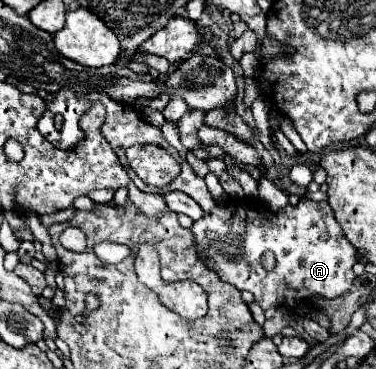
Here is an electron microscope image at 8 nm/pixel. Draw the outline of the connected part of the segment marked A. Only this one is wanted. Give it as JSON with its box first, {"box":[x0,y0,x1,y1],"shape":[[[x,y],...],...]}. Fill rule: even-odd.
{"box":[38,89,360,311],"shape":[[[68,89],[54,93],[50,99],[46,99],[44,115],[38,119],[38,131],[46,133],[46,139],[54,143],[54,147],[58,149],[66,149],[66,151],[76,149],[78,141],[82,141],[84,137],[78,119],[82,115],[82,109],[86,109],[94,101],[102,101],[102,105],[106,107],[106,121],[102,123],[102,135],[112,145],[114,153],[120,159],[120,165],[126,169],[131,181],[140,191],[158,193],[158,195],[164,195],[168,191],[182,191],[202,207],[204,217],[195,221],[191,227],[196,239],[194,245],[198,249],[198,257],[202,257],[206,267],[210,267],[222,281],[234,285],[240,291],[250,291],[254,295],[254,301],[264,311],[270,307],[286,307],[288,311],[294,311],[298,303],[312,301],[312,297],[334,299],[350,289],[352,281],[356,279],[352,267],[356,265],[360,255],[358,249],[354,249],[354,245],[344,237],[344,231],[336,223],[328,203],[316,203],[306,195],[302,195],[296,207],[286,205],[278,211],[270,211],[260,199],[246,201],[244,207],[226,209],[210,195],[204,177],[198,177],[188,165],[188,161],[165,140],[160,127],[154,127],[146,119],[142,119],[142,113],[134,105],[114,101],[106,95],[96,95],[96,93],[72,95],[72,91]],[[56,113],[64,117],[62,131],[54,129]],[[144,144],[154,144],[164,148],[182,165],[182,173],[170,185],[150,187],[128,166],[126,149],[132,145]],[[264,251],[272,251],[276,255],[276,269],[270,273],[260,265],[260,255]]]}

